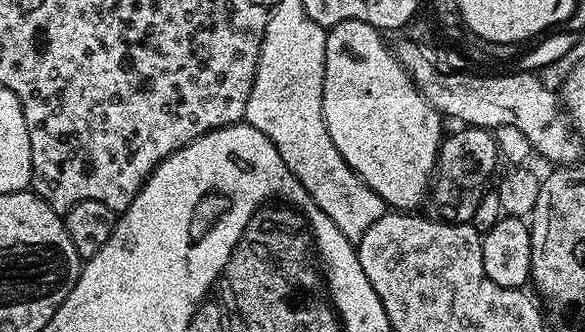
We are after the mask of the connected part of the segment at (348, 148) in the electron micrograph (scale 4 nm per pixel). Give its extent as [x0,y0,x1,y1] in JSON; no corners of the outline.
[323,21,443,213]

